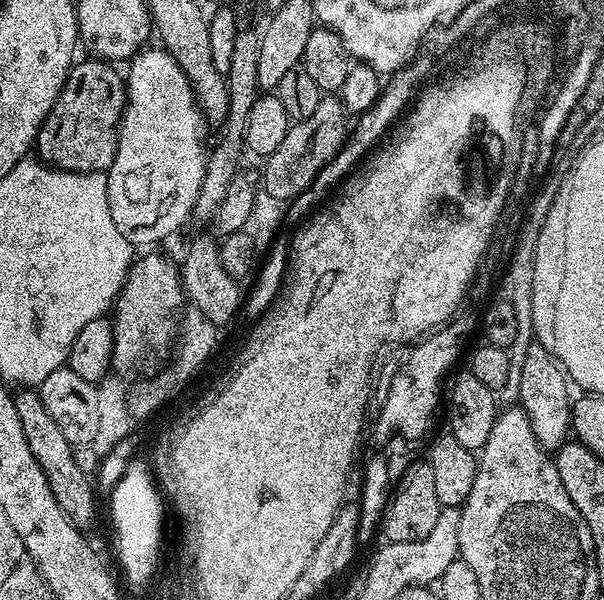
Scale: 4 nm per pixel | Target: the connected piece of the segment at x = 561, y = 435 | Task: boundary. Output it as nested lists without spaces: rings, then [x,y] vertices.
[[[532,343],[532,346],[525,351],[524,358],[518,361],[518,377],[519,373],[519,408],[528,414],[530,427],[534,427],[534,435],[540,446],[555,451],[569,440],[572,427],[573,398],[568,397],[569,378],[554,354],[546,351],[546,347],[539,343]]]

